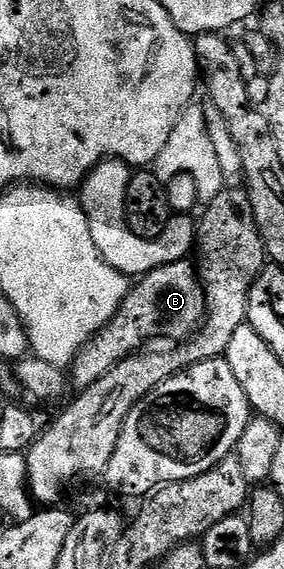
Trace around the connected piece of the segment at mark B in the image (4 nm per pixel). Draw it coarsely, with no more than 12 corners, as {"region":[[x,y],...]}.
{"region":[[188,259],[140,277],[73,361],[74,389],[204,325]]}

